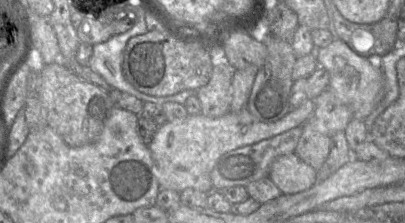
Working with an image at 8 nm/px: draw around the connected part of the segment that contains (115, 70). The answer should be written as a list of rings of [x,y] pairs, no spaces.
[[[140,18],[129,30],[114,35],[103,43],[93,45],[88,66],[99,74],[112,89],[128,93],[143,103],[150,102],[161,107],[164,103],[175,102],[184,105],[187,98],[197,96],[197,90],[184,90],[174,95],[154,97],[135,89],[122,72],[123,50],[131,37],[148,32],[144,18]]]

